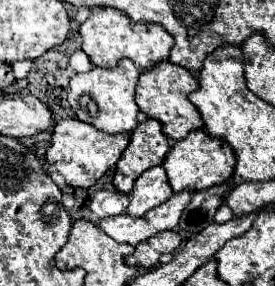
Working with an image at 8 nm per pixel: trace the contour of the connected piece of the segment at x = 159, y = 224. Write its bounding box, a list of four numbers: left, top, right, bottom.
[96,191,192,245]

